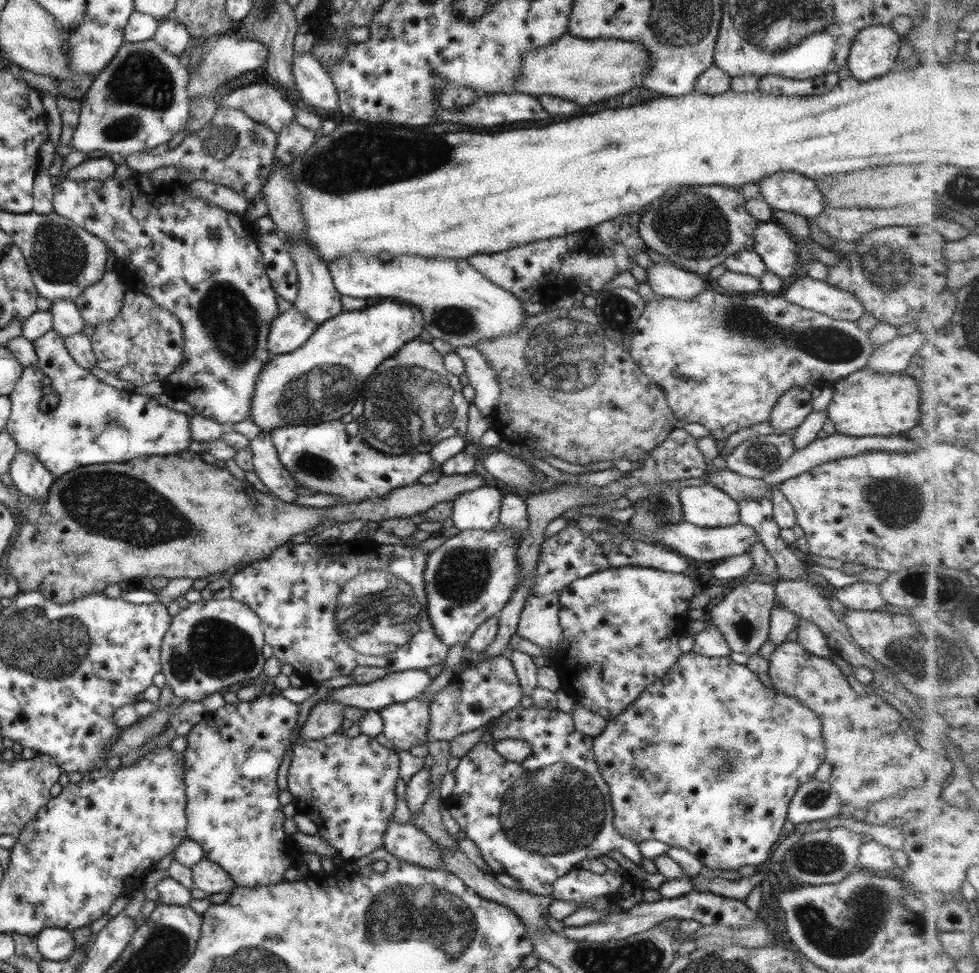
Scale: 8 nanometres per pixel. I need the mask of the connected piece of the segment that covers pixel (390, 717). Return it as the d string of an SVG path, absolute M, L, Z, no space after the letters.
M427 699L393 703L378 713L382 720L381 734L395 746L394 750L409 751L417 744L429 742L430 702Z

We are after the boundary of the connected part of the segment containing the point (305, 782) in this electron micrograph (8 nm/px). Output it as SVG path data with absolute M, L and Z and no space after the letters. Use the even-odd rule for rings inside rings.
M342 731L335 732L326 736L325 738L321 738L321 740L309 740L308 738L297 738L294 742L293 751L292 751L292 759L290 761L290 765L287 771L287 792L291 794L294 798L294 803L290 810L303 811L304 815L313 822L313 824L317 827L317 834L324 838L329 846L332 846L337 855L341 860L345 860L345 863L348 860L358 859L370 852L373 852L375 849L382 847L382 834L387 826L387 823L391 821L391 813L395 808L395 802L397 797L394 795L393 789L395 786L395 781L399 778L398 774L398 758L397 752L393 749L386 748L385 746L377 743L374 737L365 736L365 734L359 733L355 737L347 737L343 734Z

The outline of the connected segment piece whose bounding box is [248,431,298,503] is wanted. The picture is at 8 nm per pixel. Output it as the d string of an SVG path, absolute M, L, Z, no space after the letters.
M260 431L249 441L248 446L252 452L252 471L259 478L259 482L282 502L291 503L297 498L295 479L278 461L277 451L273 448L268 433Z

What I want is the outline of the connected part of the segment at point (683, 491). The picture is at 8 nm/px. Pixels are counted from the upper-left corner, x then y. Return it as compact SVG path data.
M688 482L678 490L682 520L699 528L724 528L739 523L738 502L714 484Z

